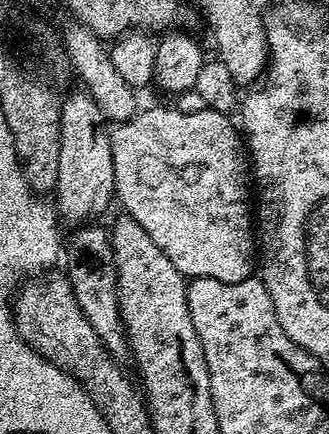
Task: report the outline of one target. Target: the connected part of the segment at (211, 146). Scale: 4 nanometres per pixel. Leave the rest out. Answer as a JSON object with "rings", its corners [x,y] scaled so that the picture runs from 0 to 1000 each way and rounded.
{"rings":[[[532,244],[441,247],[422,253],[407,270],[380,281],[359,283],[334,297],[331,325],[337,327],[340,382],[350,389],[353,459],[380,475],[377,486],[422,512],[462,555],[520,597],[523,608],[568,641],[602,636],[653,641],[681,654],[723,654],[766,638],[781,613],[781,544],[775,512],[763,495],[763,382],[736,306],[720,300],[687,260],[626,251],[605,258],[568,260]]]}

